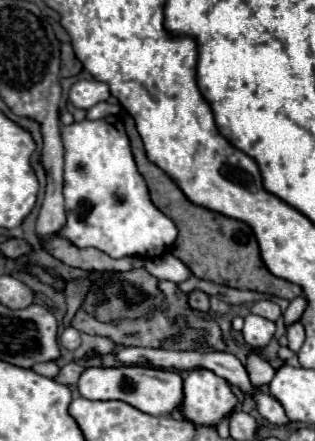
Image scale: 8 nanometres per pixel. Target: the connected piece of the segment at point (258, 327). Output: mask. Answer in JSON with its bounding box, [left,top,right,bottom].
[242,313,276,349]

